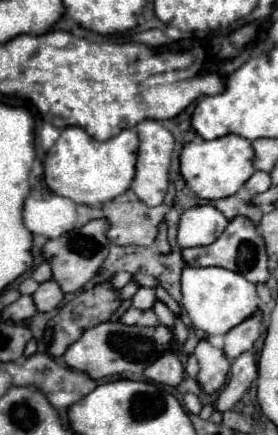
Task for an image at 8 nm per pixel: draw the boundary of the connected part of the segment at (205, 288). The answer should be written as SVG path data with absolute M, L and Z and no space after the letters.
M187 265L181 273L181 293L183 307L189 313L189 319L197 329L203 329L209 335L223 335L231 327L239 325L259 307L259 297L255 285L249 283L235 271L223 267L191 267Z

